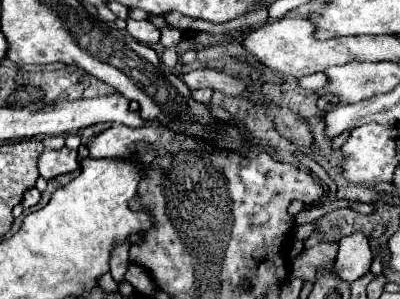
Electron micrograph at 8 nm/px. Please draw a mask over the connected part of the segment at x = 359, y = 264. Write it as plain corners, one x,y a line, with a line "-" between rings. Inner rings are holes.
362,233
342,237
334,265
336,265
334,267
336,273
348,283
366,275
372,265
372,249
368,237

